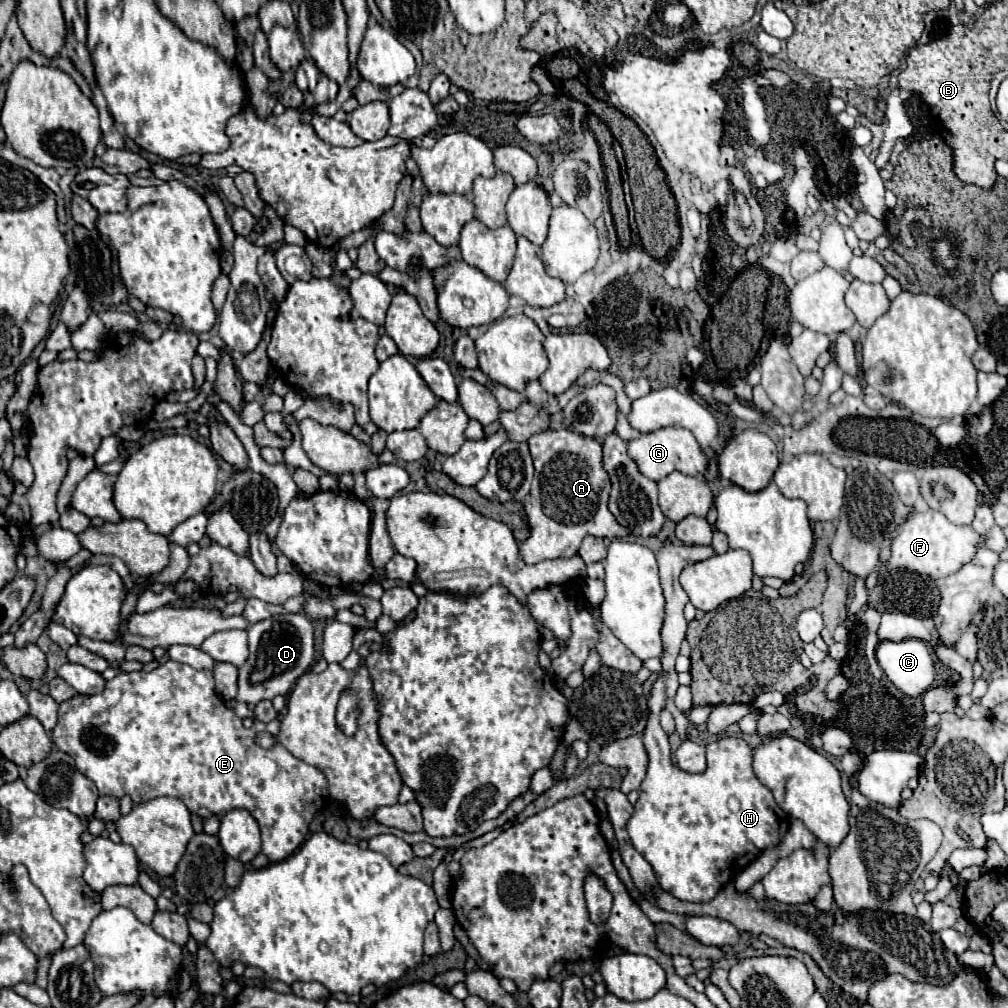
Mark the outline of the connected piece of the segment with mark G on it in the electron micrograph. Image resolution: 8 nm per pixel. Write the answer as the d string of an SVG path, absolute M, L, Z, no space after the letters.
M664 427L654 433L640 435L638 439L628 441L626 453L638 465L638 471L652 481L660 481L672 471L680 471L684 475L698 475L698 473L704 473L706 469L706 457L696 437L688 429L680 429L680 427Z

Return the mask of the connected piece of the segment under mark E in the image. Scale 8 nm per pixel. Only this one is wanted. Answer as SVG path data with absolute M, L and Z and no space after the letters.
M170 659L164 665L156 667L154 671L118 673L114 679L106 681L106 689L102 693L98 693L98 695L76 695L70 701L60 703L60 707L58 707L58 725L52 731L52 741L54 741L56 749L60 749L62 753L70 755L76 761L76 769L80 769L82 775L86 775L88 779L94 781L94 785L98 787L100 795L108 795L108 797L116 797L116 799L120 799L124 795L130 795L132 801L134 801L134 805L150 801L150 799L156 799L156 797L162 797L162 795L172 795L172 797L178 797L188 807L188 811L192 815L202 817L202 821L206 821L212 815L216 815L218 819L222 819L232 809L246 809L258 821L258 827L262 831L262 853L272 863L276 863L276 861L282 861L284 857L290 857L304 843L304 839L308 837L308 825L310 825L314 813L322 807L322 801L324 801L324 805L328 803L328 783L326 783L326 777L324 777L322 769L312 767L312 765L304 763L302 759L294 757L282 743L276 743L272 749L258 747L256 741L254 741L254 737L256 737L258 731L270 731L272 735L278 735L278 731L280 731L280 719L276 717L270 723L254 721L254 725L250 729L244 729L240 717L232 709L228 709L222 703L222 699L216 695L210 671L196 671L190 665L176 663L176 661Z

